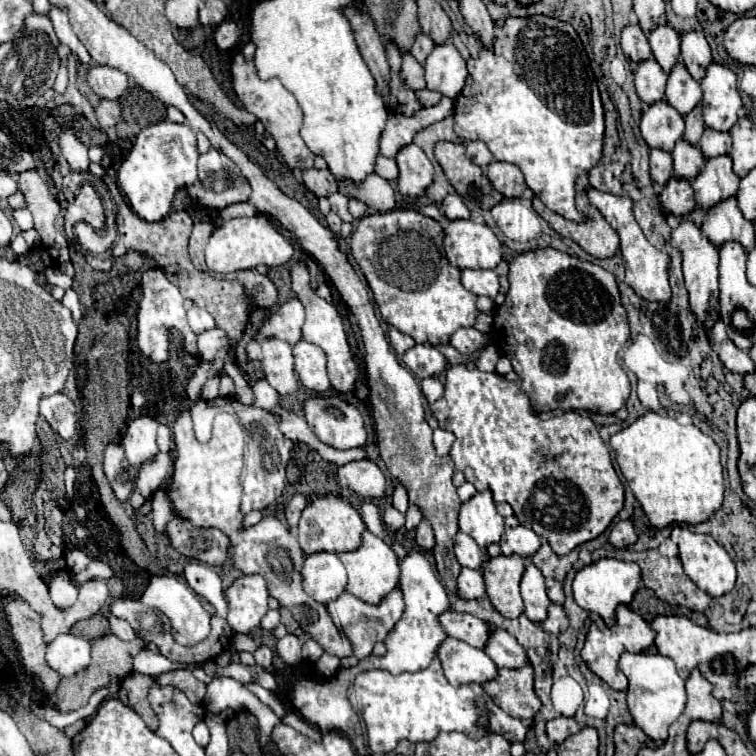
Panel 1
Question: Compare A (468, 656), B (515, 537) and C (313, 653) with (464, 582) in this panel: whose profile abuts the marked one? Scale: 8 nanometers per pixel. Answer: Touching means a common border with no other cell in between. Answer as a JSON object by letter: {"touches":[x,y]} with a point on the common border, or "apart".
{"A":"apart","B":"apart","C":"apart"}

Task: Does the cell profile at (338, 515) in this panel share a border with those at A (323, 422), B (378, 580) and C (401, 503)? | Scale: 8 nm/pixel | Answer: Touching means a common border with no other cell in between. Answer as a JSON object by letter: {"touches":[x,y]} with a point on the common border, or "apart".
{"A":"apart","B":{"touches":[358,547]},"C":"apart"}

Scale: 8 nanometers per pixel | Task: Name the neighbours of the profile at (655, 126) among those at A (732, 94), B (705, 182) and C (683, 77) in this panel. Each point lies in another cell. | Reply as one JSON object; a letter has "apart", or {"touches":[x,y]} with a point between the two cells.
{"A":"apart","B":"apart","C":{"touches":[673,107]}}

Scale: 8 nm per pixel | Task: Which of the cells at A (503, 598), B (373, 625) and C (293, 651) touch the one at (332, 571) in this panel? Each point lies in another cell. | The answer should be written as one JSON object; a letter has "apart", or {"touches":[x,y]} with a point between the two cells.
{"A":"apart","B":{"touches":[336,599]},"C":"apart"}

